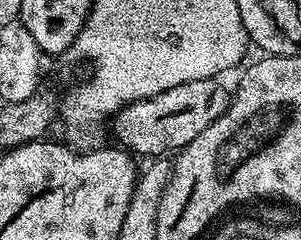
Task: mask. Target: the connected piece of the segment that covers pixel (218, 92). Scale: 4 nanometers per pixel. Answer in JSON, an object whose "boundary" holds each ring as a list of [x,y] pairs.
{"boundary":[[[216,78],[190,80],[190,84],[178,84],[178,88],[166,88],[166,92],[158,92],[158,96],[132,102],[112,115],[112,134],[120,141],[117,143],[133,155],[148,154],[149,159],[175,155],[226,112],[230,94],[218,83]]]}

